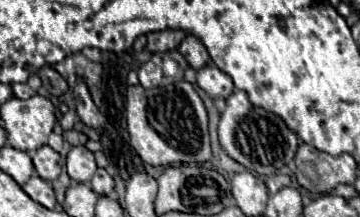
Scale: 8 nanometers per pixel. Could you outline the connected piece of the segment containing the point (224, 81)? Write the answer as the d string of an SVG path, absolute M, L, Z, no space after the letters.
M205 65L197 71L197 85L211 97L211 99L227 99L233 93L233 81L229 75L221 73L215 65Z

